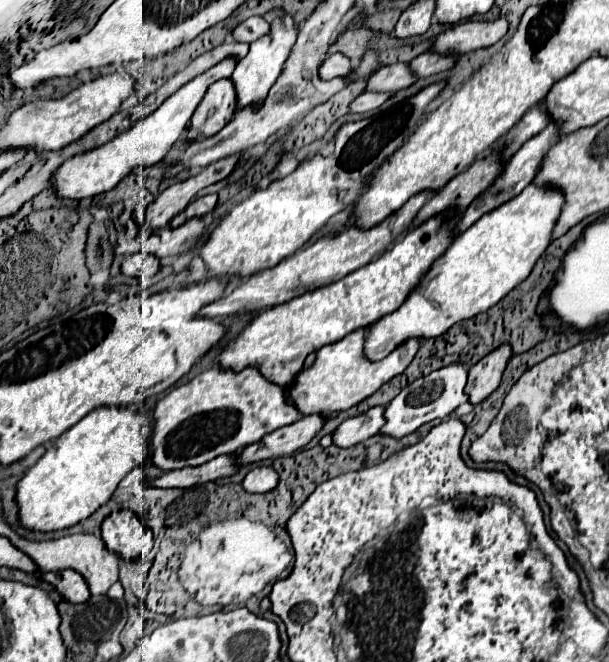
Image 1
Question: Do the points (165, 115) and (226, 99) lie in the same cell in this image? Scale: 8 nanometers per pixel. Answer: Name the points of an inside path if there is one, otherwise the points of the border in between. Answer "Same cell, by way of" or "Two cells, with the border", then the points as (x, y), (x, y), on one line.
Two cells, with the border (187, 128), (194, 110), (196, 110), (197, 105), (204, 98), (208, 88), (214, 82), (229, 79)

